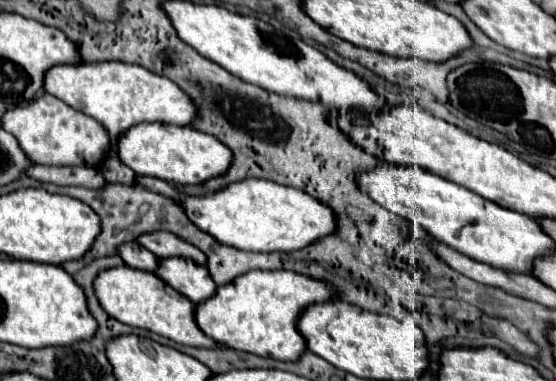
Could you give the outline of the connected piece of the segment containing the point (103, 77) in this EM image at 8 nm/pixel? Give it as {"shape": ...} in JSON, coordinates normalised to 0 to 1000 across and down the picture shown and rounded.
{"shape":[[[156,163],[156,168],[106,168],[85,184],[77,231],[85,247],[113,262],[128,283],[171,310],[196,346],[200,399],[187,425],[183,454],[194,480],[232,483],[243,454],[225,436],[207,399],[207,373],[218,346],[250,320],[297,320],[315,331],[340,331],[354,299],[354,283],[336,247],[297,199],[282,199],[246,168],[221,163]]]}

